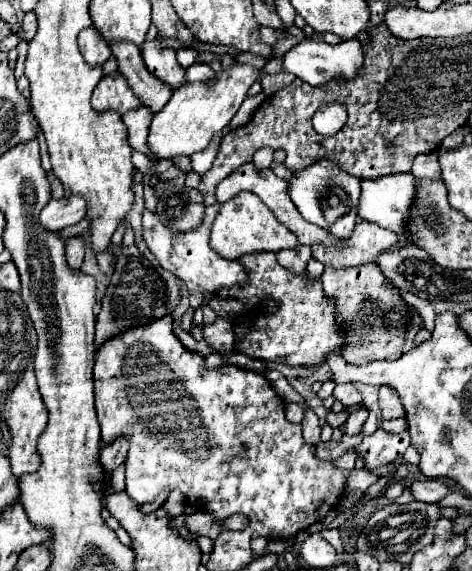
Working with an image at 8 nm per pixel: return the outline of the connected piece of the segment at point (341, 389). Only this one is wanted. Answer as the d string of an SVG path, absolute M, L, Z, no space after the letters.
M336 384L336 388L334 388L334 398L336 400L340 400L344 406L356 406L356 404L360 404L360 406L364 406L364 400L362 400L362 396L360 396L360 392L356 390L356 386L354 384Z

